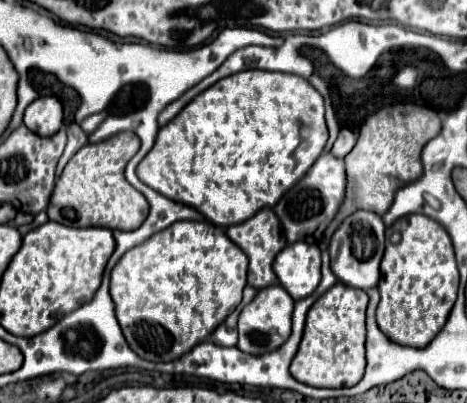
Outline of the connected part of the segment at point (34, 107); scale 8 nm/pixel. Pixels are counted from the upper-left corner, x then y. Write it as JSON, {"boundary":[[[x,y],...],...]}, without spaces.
{"boundary":[[[38,97],[26,107],[24,113],[24,125],[42,137],[54,135],[62,127],[62,121],[64,111],[56,97]]]}

